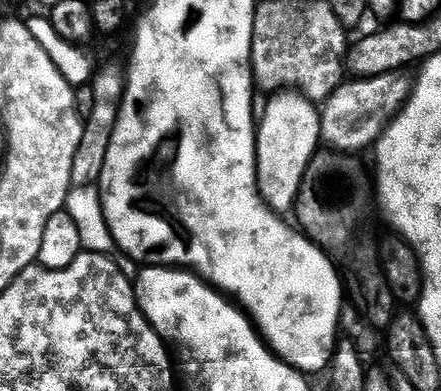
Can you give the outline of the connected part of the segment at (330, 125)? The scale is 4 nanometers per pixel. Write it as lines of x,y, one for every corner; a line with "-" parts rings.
400,71
383,73
381,76
369,76
365,80
342,82
329,95
320,109
321,138
337,154
357,152
360,148
376,145
385,131
393,113
409,98
410,81
405,81

